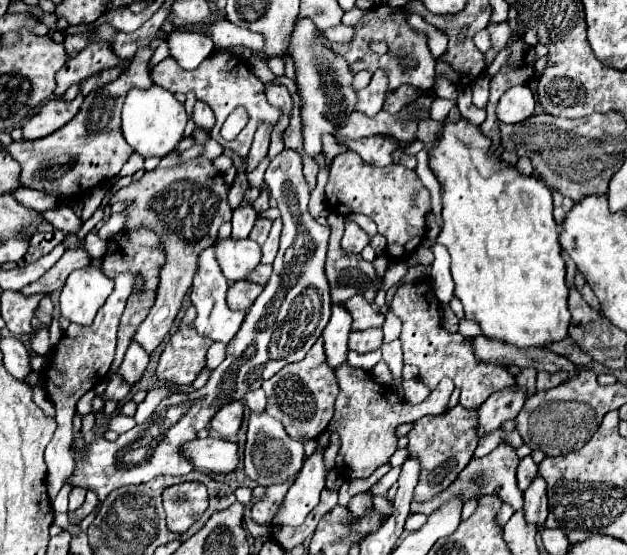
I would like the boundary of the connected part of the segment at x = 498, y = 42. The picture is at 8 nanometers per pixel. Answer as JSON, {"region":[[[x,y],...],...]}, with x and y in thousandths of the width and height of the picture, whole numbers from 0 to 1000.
{"region":[[[804,38],[794,43],[781,41],[777,54],[785,79],[785,88],[772,97],[774,114],[778,124],[783,119],[783,114],[786,114],[786,106],[793,101],[793,95],[796,95],[796,92],[799,92],[799,88],[802,88],[802,85],[809,79],[815,61],[815,52],[810,40]]]}

